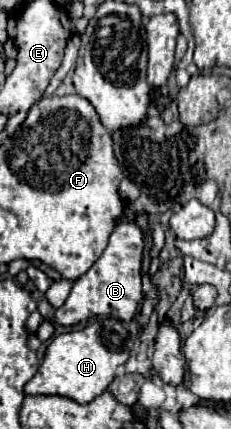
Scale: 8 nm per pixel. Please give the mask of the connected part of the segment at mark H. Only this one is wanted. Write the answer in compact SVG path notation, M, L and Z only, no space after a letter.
M96 319L84 329L56 335L46 349L46 357L38 373L26 383L24 391L28 395L60 395L74 399L78 403L90 403L94 397L102 395L112 379L116 369L124 365L130 357L130 335L118 319Z

